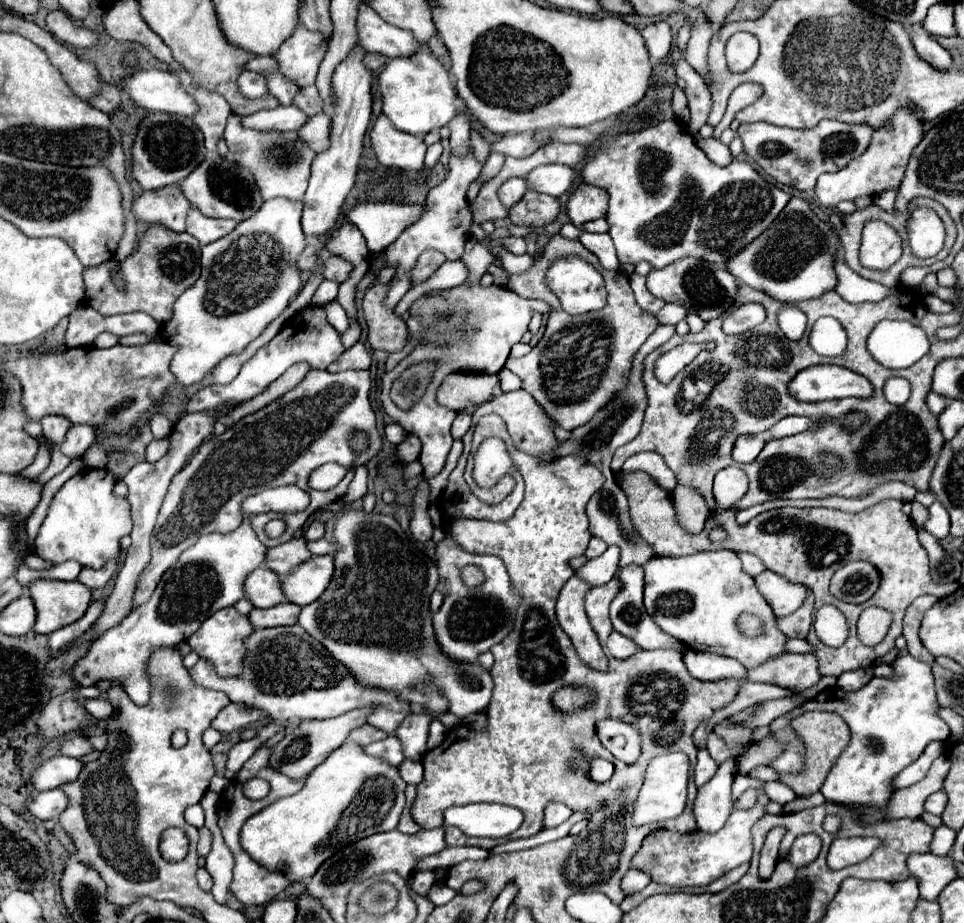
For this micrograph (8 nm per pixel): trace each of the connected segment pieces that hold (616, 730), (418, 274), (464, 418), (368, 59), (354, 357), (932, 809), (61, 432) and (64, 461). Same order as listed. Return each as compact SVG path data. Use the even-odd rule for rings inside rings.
M606 718L596 722L596 734L602 746L624 764L632 764L640 756L640 734L638 730L622 720Z
M424 250L424 252L420 254L414 270L412 270L412 280L414 280L414 284L426 280L444 260L446 260L446 258L444 258L442 252L438 252L438 250Z
M466 412L456 414L456 420L452 422L452 436L454 438L462 438L468 432L470 422L472 422L472 416L470 414L466 414Z
M366 54L364 56L364 66L372 72L380 70L384 64L386 64L386 56L380 56L380 54Z
M356 342L352 348L348 348L348 350L340 356L340 360L332 362L326 370L328 370L328 372L366 370L366 368L370 368L370 362L372 362L372 358L370 358L370 354L366 352L364 344L362 344L362 342Z
M944 792L930 794L928 800L924 802L924 810L930 812L930 814L936 814L936 816L940 816L944 812L944 808L946 808L946 796L944 796Z
M44 416L40 420L40 424L42 424L42 430L44 430L44 438L54 446L62 444L62 440L64 440L68 428L70 428L70 422L62 416Z
M56 450L56 452L52 454L52 462L50 462L50 466L48 466L36 480L38 480L38 482L48 482L52 476L60 474L72 460L74 460L74 458L68 458L68 456L64 456L60 450Z

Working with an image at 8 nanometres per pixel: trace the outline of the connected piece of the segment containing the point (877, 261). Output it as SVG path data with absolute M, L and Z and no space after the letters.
M879 220L869 221L862 231L860 264L872 270L886 270L902 256L900 238L892 226Z

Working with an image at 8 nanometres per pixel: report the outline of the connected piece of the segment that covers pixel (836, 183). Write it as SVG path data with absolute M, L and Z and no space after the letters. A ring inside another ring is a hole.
M900 110L896 116L892 116L890 128L884 128L872 134L872 144L868 146L868 150L856 160L852 160L850 166L832 174L822 174L818 178L814 188L816 200L826 208L834 208L842 200L854 200L858 196L872 196L888 188L898 188L904 176L904 168L908 164L910 152L922 140L922 136L924 136L922 122L912 112Z

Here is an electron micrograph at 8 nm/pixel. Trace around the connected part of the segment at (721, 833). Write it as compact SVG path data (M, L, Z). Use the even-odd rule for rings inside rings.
M736 774L732 784L733 799L740 797L740 794L746 792L748 788L754 788L758 792L756 804L748 810L734 810L722 830L718 830L714 834L706 834L702 830L694 830L694 832L654 830L644 838L640 850L632 858L630 868L648 872L652 882L684 888L684 886L706 886L706 884L718 880L720 876L724 876L726 872L730 872L732 868L736 868L744 862L750 862L750 856L752 856L750 828L756 820L760 820L766 814L764 806L768 804L768 798L762 790L760 780Z

